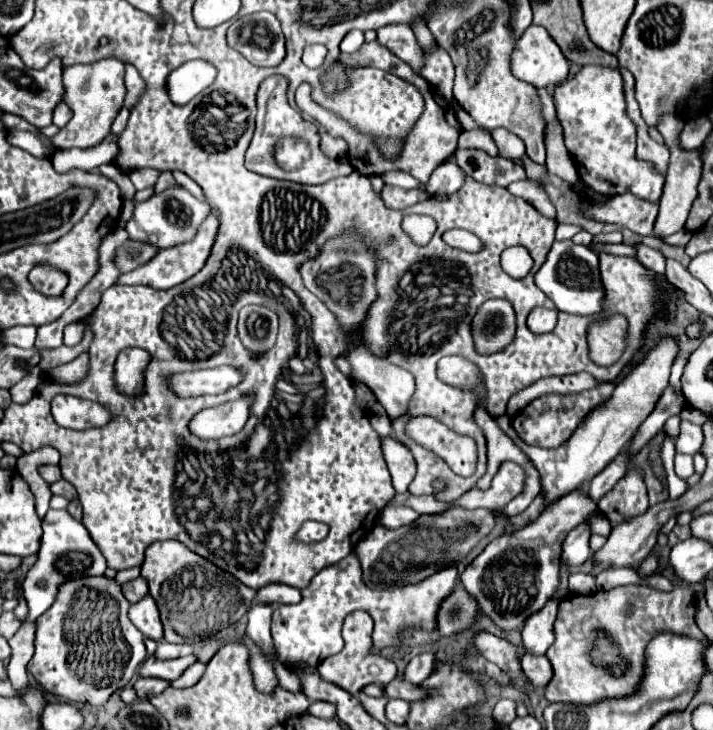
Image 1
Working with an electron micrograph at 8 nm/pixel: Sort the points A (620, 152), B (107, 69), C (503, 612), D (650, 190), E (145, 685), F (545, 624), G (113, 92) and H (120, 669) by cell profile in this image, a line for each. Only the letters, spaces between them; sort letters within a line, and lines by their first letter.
A D
B G
C
E
F
H

